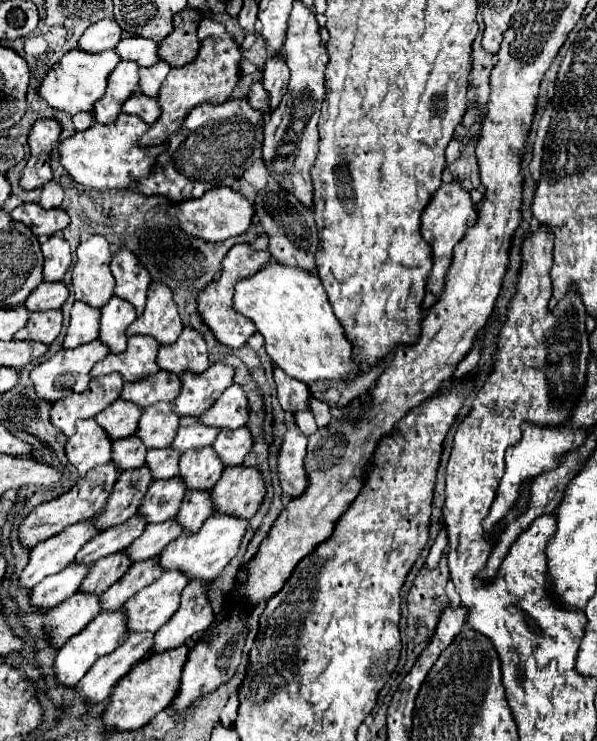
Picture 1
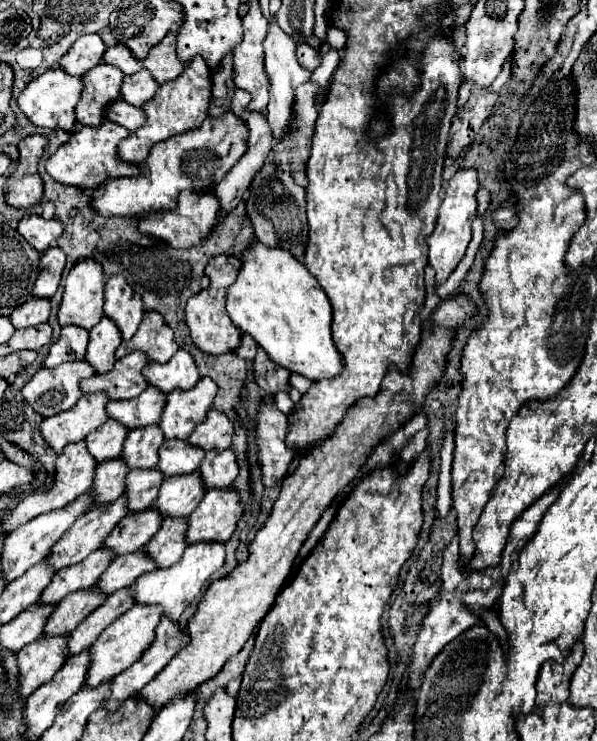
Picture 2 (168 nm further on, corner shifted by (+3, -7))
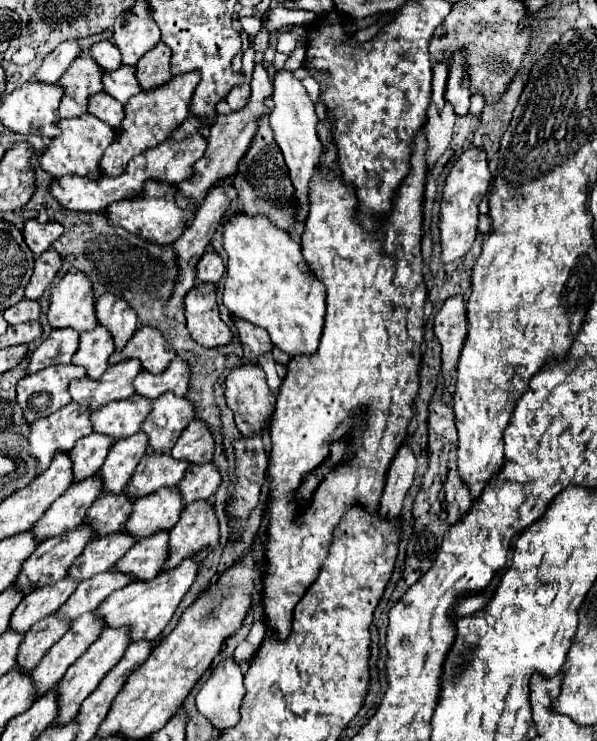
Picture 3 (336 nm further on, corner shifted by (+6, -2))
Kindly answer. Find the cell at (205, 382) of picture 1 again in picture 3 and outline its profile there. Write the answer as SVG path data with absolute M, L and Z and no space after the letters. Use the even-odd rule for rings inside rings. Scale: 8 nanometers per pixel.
M162 395L162 399L158 399L158 403L152 403L152 411L144 419L140 431L146 433L150 451L160 455L160 453L168 453L170 447L174 447L174 443L178 441L178 437L182 435L182 431L188 427L188 423L192 419L194 419L194 407L190 407L190 403L186 403L186 397L178 399L176 395Z

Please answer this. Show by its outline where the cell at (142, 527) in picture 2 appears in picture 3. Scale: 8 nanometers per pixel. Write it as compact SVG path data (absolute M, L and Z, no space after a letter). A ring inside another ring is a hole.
M118 531L114 535L102 537L102 539L94 539L86 545L86 551L82 551L82 555L72 563L68 575L82 583L86 579L90 579L96 573L104 573L110 571L114 567L114 563L132 547L134 543L130 543L130 539L126 539L126 535L118 535Z

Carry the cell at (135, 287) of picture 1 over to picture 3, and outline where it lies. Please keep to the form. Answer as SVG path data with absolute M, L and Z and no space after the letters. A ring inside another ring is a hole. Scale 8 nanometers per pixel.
M102 295L102 299L96 301L96 317L114 337L116 351L122 351L138 329L136 311L124 299L114 299L114 295Z

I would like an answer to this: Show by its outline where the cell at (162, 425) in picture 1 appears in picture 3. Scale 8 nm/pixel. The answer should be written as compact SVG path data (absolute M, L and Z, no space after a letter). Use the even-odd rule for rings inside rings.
M130 435L130 439L122 439L112 445L104 465L98 471L102 481L102 491L106 493L122 493L126 487L126 479L130 479L130 471L138 465L138 459L146 453L146 435Z

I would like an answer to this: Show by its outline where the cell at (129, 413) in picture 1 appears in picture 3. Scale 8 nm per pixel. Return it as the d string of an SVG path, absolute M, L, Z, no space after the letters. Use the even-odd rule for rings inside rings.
M90 433L82 437L74 449L68 453L72 461L72 473L74 473L74 483L80 483L92 475L96 475L112 447L112 439L106 439L106 435Z

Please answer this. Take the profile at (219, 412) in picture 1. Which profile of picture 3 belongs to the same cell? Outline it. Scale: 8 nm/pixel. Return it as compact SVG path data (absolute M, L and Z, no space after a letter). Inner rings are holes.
M194 421L186 427L186 431L180 435L174 449L170 451L174 459L184 459L196 465L210 463L212 453L214 453L214 437L210 435L210 431L206 431L206 427L202 427L202 423Z

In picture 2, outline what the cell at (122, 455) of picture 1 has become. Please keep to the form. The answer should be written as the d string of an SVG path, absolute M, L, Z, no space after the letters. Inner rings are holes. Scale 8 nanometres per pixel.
M123 458L105 460L97 466L97 480L93 482L93 494L97 496L97 504L109 504L117 500L125 492L125 478L129 474L129 466Z

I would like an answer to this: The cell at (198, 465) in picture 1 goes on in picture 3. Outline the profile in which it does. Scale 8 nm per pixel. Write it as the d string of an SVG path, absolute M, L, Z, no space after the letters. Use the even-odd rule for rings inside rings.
M158 491L158 495L150 495L150 499L138 499L134 509L124 523L124 533L142 539L150 537L158 531L170 531L182 511L182 501L176 491Z

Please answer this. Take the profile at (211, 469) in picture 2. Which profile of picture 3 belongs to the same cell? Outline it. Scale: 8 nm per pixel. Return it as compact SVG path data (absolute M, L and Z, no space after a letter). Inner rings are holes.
M206 463L206 467L188 467L184 479L178 483L182 505L210 499L218 491L218 485L220 475L212 463Z

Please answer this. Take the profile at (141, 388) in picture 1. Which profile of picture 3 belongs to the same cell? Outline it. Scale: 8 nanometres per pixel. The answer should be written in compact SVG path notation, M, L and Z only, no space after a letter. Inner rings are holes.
M134 395L130 399L114 401L106 407L100 407L90 415L90 421L96 433L120 441L140 431L142 419L146 419L150 407L152 403L146 403L146 399L142 399L140 395Z

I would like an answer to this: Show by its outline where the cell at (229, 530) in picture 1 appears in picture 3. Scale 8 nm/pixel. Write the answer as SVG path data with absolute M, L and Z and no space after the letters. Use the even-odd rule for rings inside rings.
M194 559L182 561L176 569L160 573L156 579L150 583L130 583L120 591L114 591L108 599L104 599L92 613L98 617L104 627L128 627L130 631L130 641L154 641L162 633L162 629L168 625L172 619L178 603L190 589L194 577L198 573L198 563Z

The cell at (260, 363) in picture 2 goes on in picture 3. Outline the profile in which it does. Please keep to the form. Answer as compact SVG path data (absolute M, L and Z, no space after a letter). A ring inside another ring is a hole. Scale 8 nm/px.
M234 317L234 325L238 329L246 361L258 361L260 355L264 355L266 351L272 351L270 335L266 335L266 329L258 327L250 321L238 319L238 317Z

